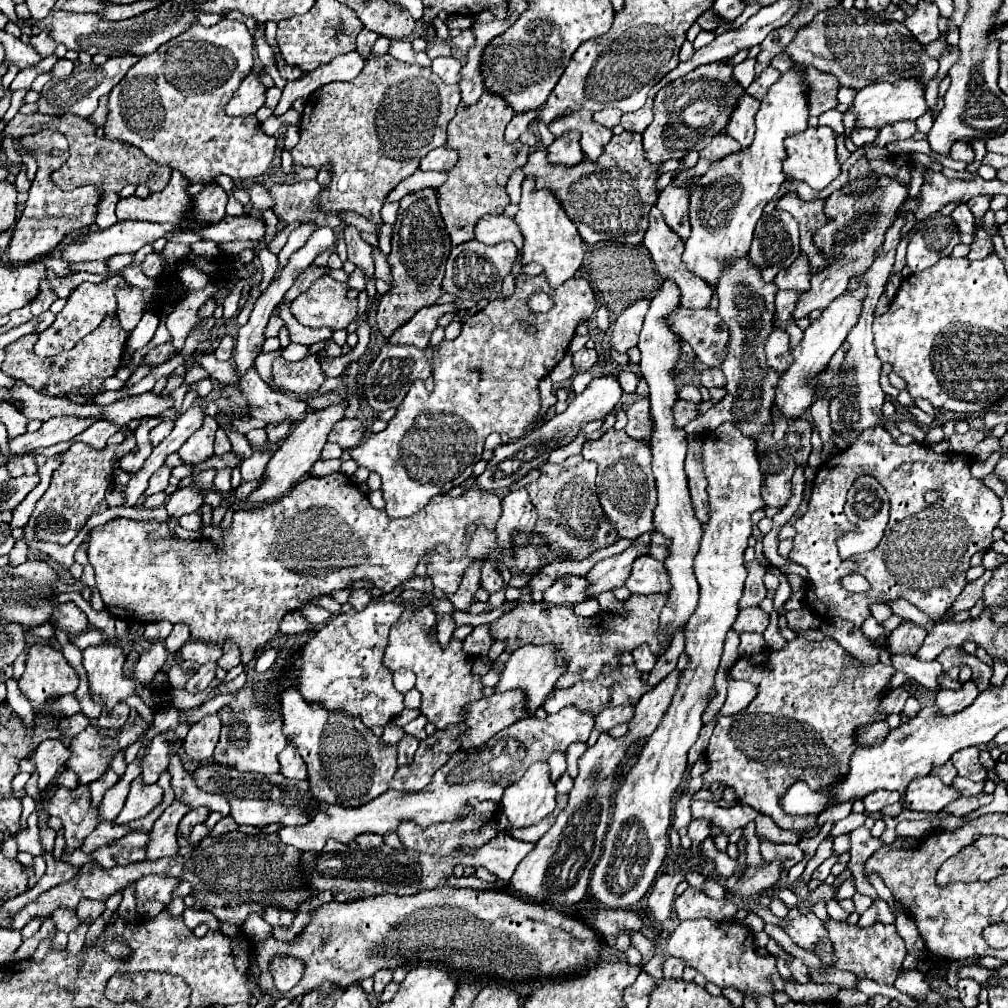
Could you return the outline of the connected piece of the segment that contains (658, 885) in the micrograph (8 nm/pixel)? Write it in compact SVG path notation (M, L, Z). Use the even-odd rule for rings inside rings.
M669 872L669 874L659 874L653 882L653 892L649 894L649 908L655 916L655 920L665 922L673 910L673 900L675 900L675 888L679 882L685 880L683 872Z

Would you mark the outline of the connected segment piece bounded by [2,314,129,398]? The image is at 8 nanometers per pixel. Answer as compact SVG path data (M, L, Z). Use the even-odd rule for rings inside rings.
M115 314L106 316L101 324L89 334L89 342L79 342L73 350L63 352L59 356L53 358L39 358L33 352L33 346L37 342L37 334L27 334L21 336L17 342L11 342L5 348L5 364L2 371L15 380L23 380L29 386L41 390L45 396L61 396L61 394L79 394L85 398L93 398L101 392L105 392L103 388L103 380L113 376L119 362L121 362L121 354L123 354L123 346L127 340L127 332L119 326L119 320Z

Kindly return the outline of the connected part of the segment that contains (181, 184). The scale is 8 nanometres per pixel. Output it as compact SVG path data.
M173 172L171 182L163 192L151 194L149 198L127 196L117 204L117 218L121 220L145 220L145 222L171 222L183 226L187 210L191 210L191 196L187 194L187 180L183 174Z

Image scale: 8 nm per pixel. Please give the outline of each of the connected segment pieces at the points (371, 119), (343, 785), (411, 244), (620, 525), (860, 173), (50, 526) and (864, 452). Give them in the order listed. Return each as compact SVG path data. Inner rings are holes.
M387 54L383 58L371 58L371 62L367 62L363 72L355 80L329 82L327 86L315 90L311 98L307 98L299 126L301 140L291 150L291 156L297 164L311 166L315 170L319 170L319 166L323 164L333 164L331 186L327 190L321 190L321 208L327 214L351 210L381 228L381 208L385 204L385 198L401 180L405 180L419 168L421 158L429 150L445 144L445 130L449 120L455 116L459 100L459 86L445 84L437 74L431 72L431 68L405 64Z
M293 684L281 692L281 714L283 714L283 734L299 750L301 758L305 760L307 774L309 774L307 780L315 798L327 804L357 808L389 790L389 782L397 770L395 748L393 746L379 748L379 738L367 726L363 726L359 716L351 716L345 710L327 710L311 702L307 704L307 700L301 696L297 686Z
M427 188L405 196L399 202L397 222L391 236L391 254L387 258L393 274L391 290L379 298L377 306L377 328L389 340L389 336L407 324L421 308L433 306L441 296L441 282L445 274L445 262L451 252L451 240L443 226L443 218L437 208L435 190Z
M609 430L605 436L583 446L583 458L597 462L597 494L607 518L621 538L637 538L653 530L653 510L657 506L655 478L651 472L651 450L643 440L633 440L625 430Z
M861 158L849 168L849 180L841 188L837 188L831 196L825 198L823 212L827 216L827 224L813 234L813 242L823 250L823 254L837 256L837 262L825 266L813 276L811 290L803 292L803 298L799 300L799 306L795 308L795 320L801 316L809 316L809 312L817 308L827 308L839 294L847 290L849 280L855 274L863 274L873 264L873 260L881 254L883 236L887 228L895 222L899 208L905 202L909 190L907 190L907 184L897 182L889 176L877 176L877 184L869 186L869 190L863 190L863 192L849 190L851 182L865 180L869 176L871 176L869 160Z
M133 420L129 424L131 436L127 436L127 440L119 446L105 446L103 450L97 450L89 444L81 444L81 442L73 442L73 446L61 454L59 458L63 460L63 464L53 472L51 478L51 486L47 488L47 492L39 498L31 518L29 518L29 528L35 530L37 538L43 542L53 542L53 544L69 544L79 530L87 524L89 516L107 510L107 502L105 502L105 492L109 488L109 484L113 482L113 466L115 460L119 460L121 456L125 456L127 452L131 452L135 448L135 430L139 426L139 420Z
M871 426L859 434L859 438L843 452L835 454L831 460L827 460L815 482L813 482L813 494L809 502L809 510L797 520L795 524L795 546L789 554L789 560L795 564L801 564L809 570L807 584L809 590L807 594L821 594L819 600L813 600L813 596L807 600L807 604L823 616L823 620L831 618L845 618L849 622L855 622L857 626L869 616L869 604L871 602L887 602L895 598L905 598L911 604L919 606L927 616L931 618L941 618L949 608L951 602L963 592L965 588L965 574L969 570L969 560L977 552L985 552L993 544L993 528L1001 520L1001 500L995 496L993 490L989 490L981 480L971 476L971 464L973 458L967 454L935 454L931 448L911 442L907 446L899 446L891 434L881 428L881 426ZM871 474L873 478L878 478L879 482L885 486L891 504L891 518L885 530L883 540L879 546L871 552L865 554L855 554L849 558L841 558L837 552L837 530L849 528L849 522L843 518L843 504L845 504L845 494L853 486L853 482L859 476ZM931 490L939 490L943 500L935 504L925 502L925 494ZM845 574L861 574L869 580L871 590L867 594L851 594L839 584L839 576Z

